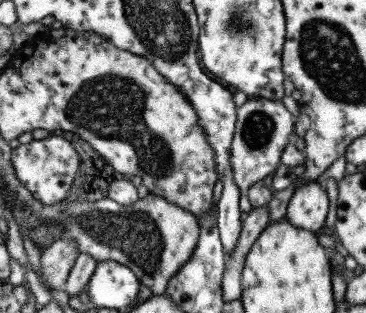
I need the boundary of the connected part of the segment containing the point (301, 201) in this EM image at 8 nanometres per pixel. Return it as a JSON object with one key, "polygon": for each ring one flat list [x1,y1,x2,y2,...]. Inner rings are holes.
{"polygon":[[308,182,295,188,287,203,284,217,296,228,315,232,324,225,327,210,328,197,323,184]]}

